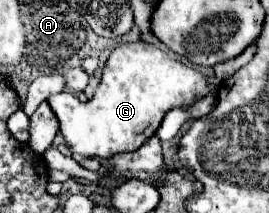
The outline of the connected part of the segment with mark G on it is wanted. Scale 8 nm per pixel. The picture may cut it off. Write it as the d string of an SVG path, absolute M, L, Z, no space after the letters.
M135 41L117 45L107 63L93 99L81 103L73 93L61 91L49 95L47 101L61 123L61 133L73 153L83 157L109 159L117 153L137 151L161 125L167 111L185 107L193 101L217 93L217 87L207 83L207 77L197 69L171 59L161 49Z

